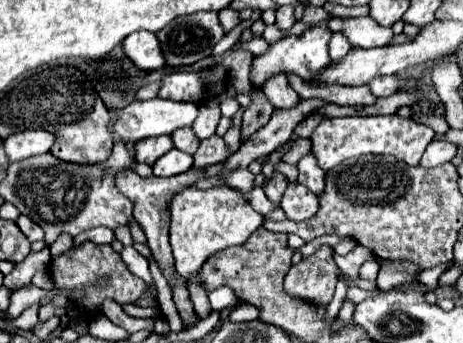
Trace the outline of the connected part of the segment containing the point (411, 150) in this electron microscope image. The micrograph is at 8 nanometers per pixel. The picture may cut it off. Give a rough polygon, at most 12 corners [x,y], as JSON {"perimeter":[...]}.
{"perimeter":[[399,115],[323,119],[323,171],[359,155],[419,165],[433,129]]}

